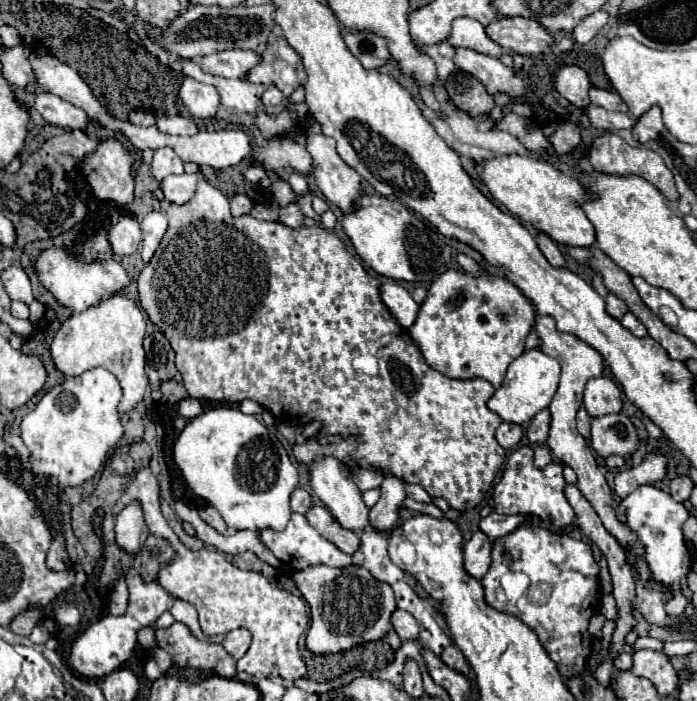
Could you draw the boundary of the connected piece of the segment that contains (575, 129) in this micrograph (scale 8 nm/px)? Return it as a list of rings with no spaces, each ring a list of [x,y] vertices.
[[[572,122],[561,123],[549,141],[558,155],[567,155],[581,142],[580,128]]]

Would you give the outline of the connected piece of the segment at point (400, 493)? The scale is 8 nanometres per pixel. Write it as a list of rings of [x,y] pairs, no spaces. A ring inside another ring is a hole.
[[[385,474],[383,484],[381,484],[381,498],[379,502],[371,508],[369,520],[377,530],[391,530],[393,526],[399,524],[399,508],[401,502],[405,500],[405,488],[403,480],[395,478],[393,474]]]

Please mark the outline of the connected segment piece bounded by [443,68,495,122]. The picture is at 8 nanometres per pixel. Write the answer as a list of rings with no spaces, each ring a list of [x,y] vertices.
[[[455,68],[443,86],[447,90],[449,102],[457,110],[469,114],[477,122],[487,118],[487,114],[495,106],[493,98],[487,94],[485,86],[477,78],[473,78],[471,74],[467,74],[463,70]]]

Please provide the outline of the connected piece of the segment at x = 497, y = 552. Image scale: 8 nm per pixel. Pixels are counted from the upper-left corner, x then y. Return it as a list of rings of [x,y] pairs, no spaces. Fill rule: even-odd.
[[[521,526],[507,534],[507,538],[497,538],[493,542],[491,558],[491,568],[481,578],[487,604],[531,626],[551,660],[561,664],[567,676],[581,674],[593,650],[593,638],[587,632],[589,618],[601,606],[599,564],[593,558],[591,546],[581,538],[557,534],[543,526]],[[539,582],[547,584],[547,598],[543,604],[529,596],[529,586]]]

